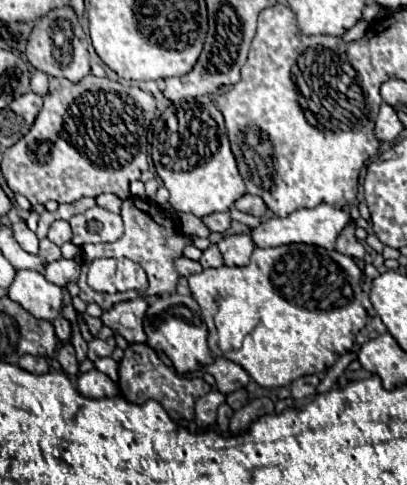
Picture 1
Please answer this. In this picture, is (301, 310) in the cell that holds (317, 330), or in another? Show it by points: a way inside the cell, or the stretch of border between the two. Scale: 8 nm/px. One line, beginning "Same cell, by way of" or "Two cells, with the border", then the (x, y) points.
Same cell, by way of (313, 317)

